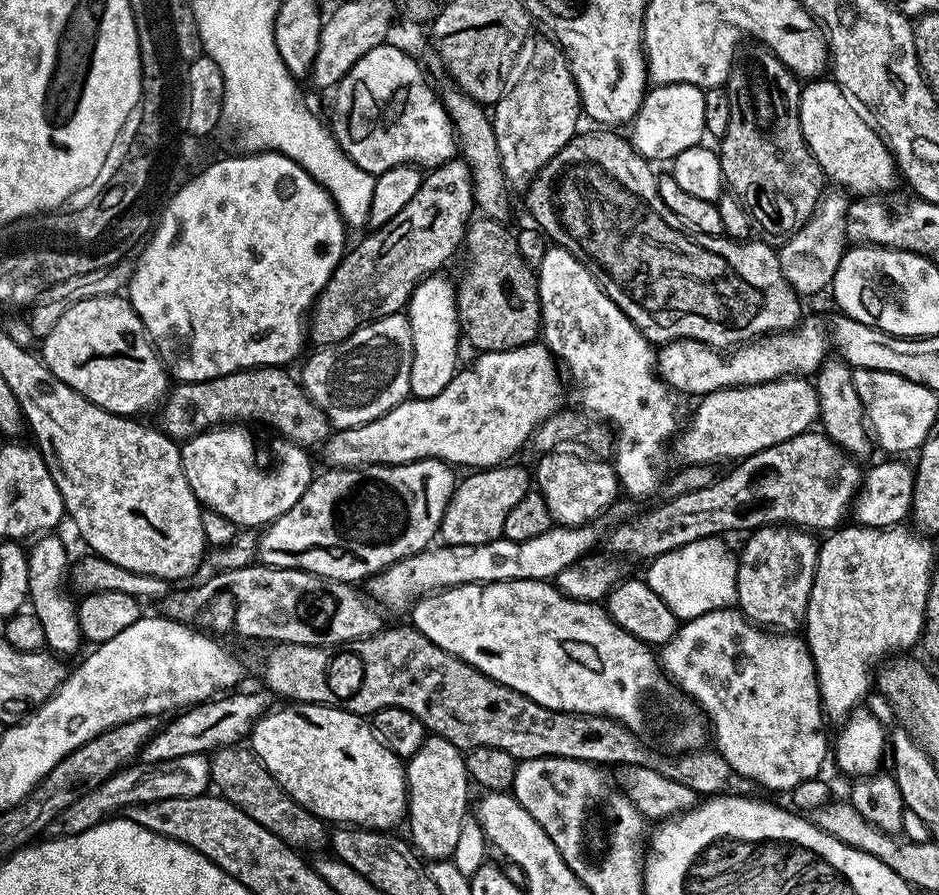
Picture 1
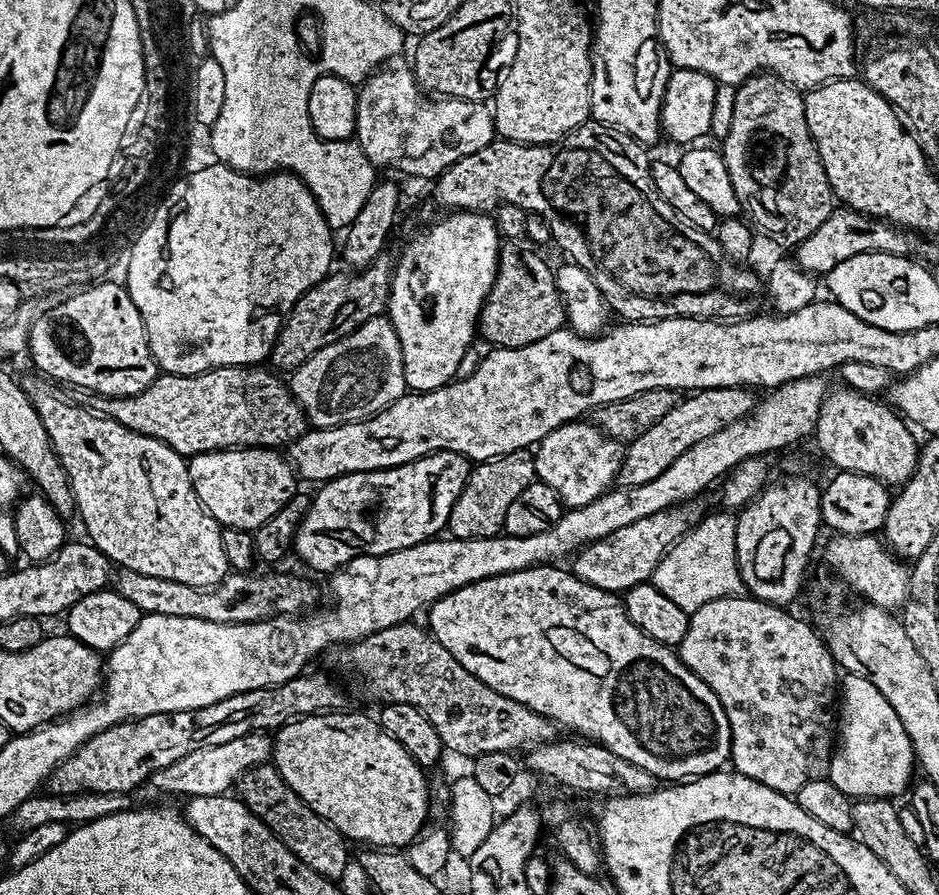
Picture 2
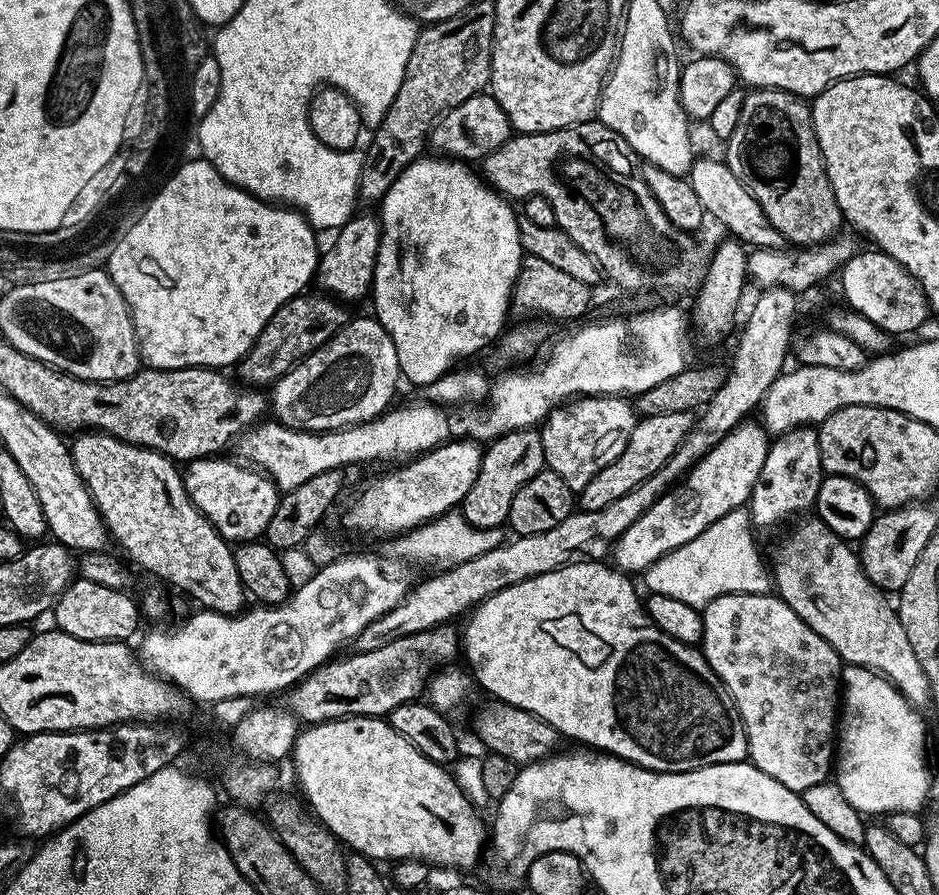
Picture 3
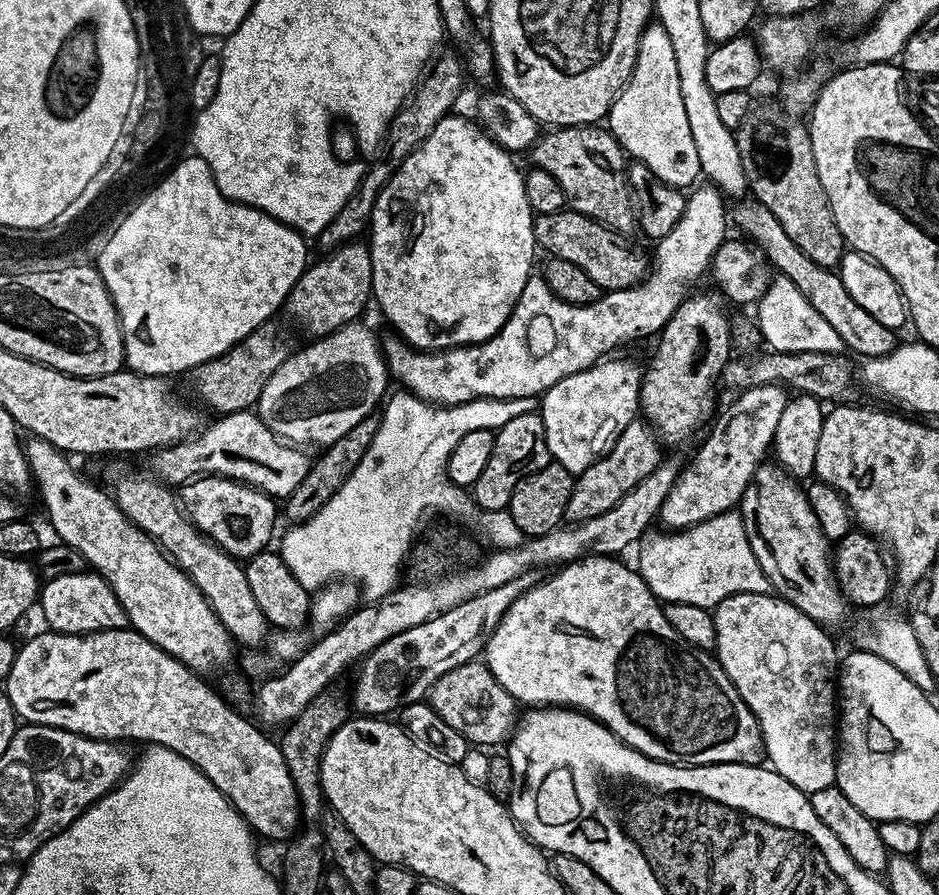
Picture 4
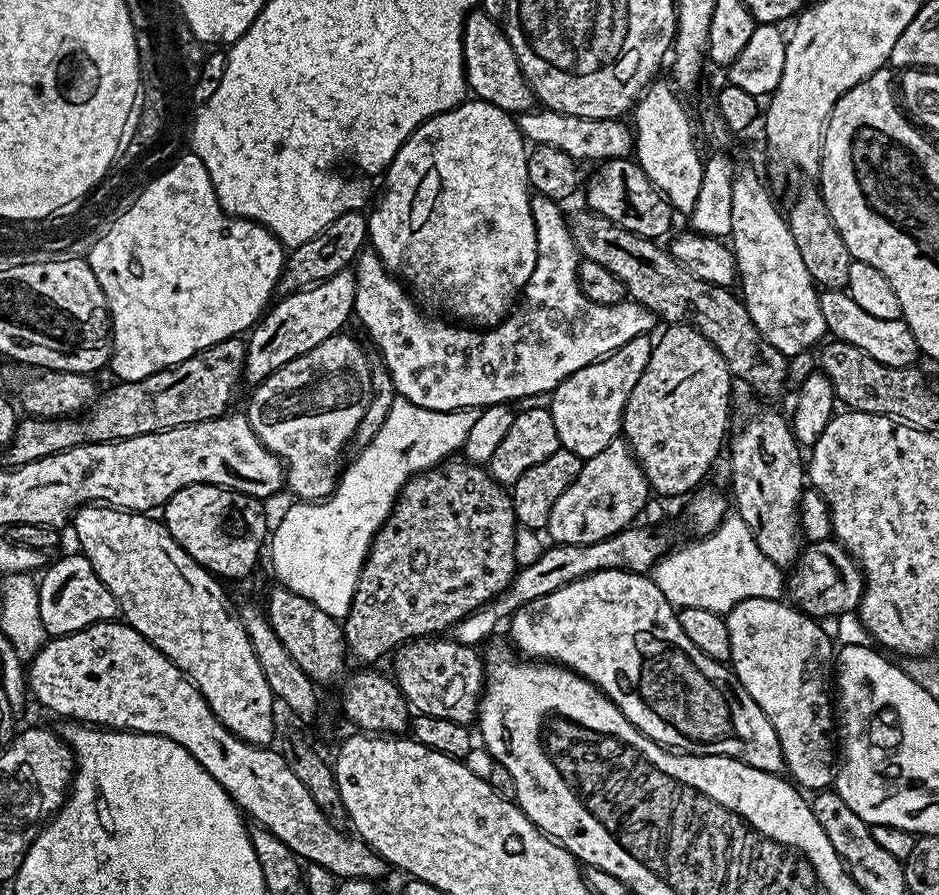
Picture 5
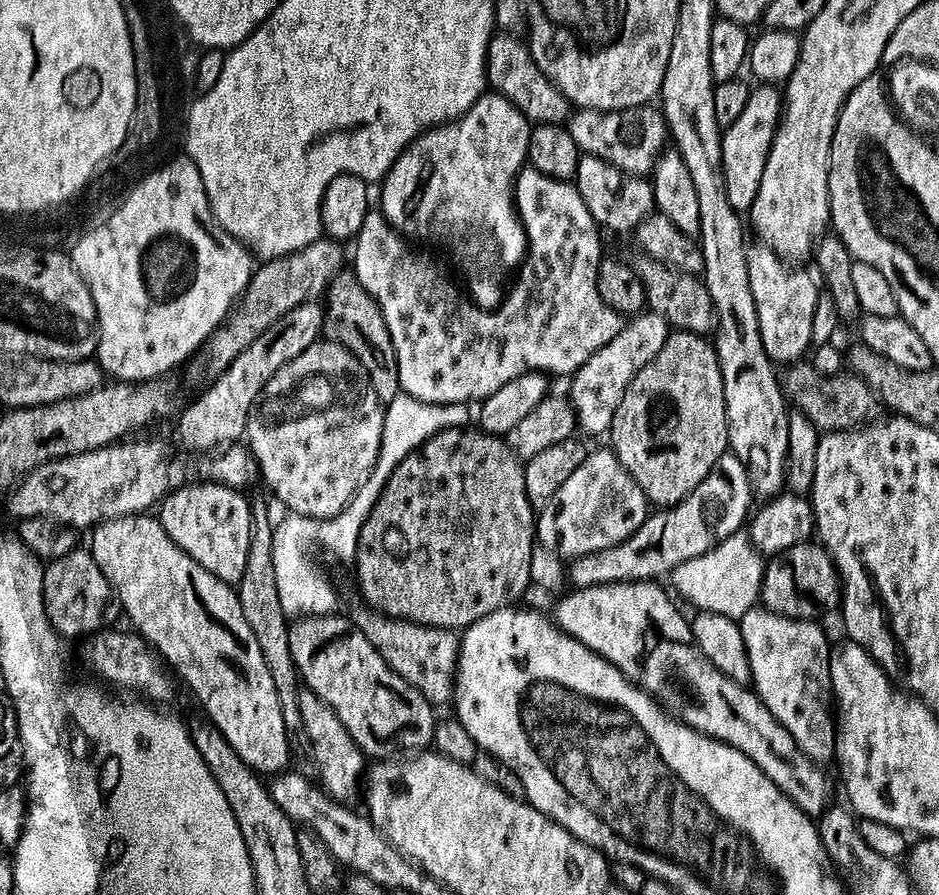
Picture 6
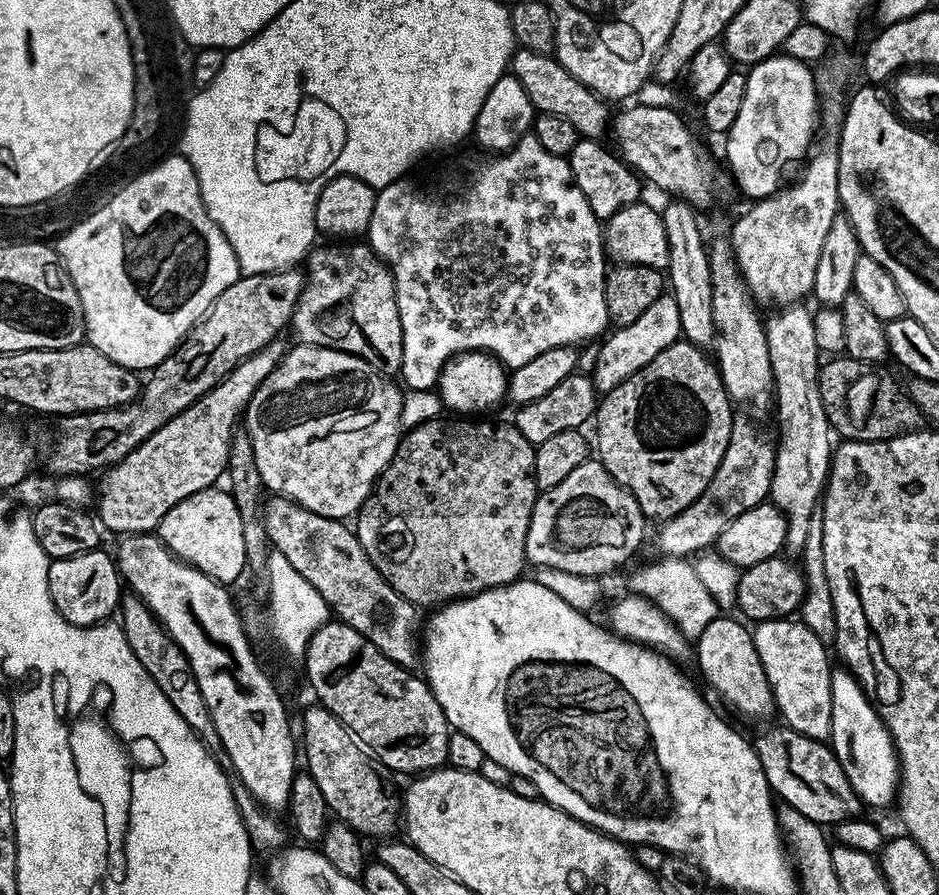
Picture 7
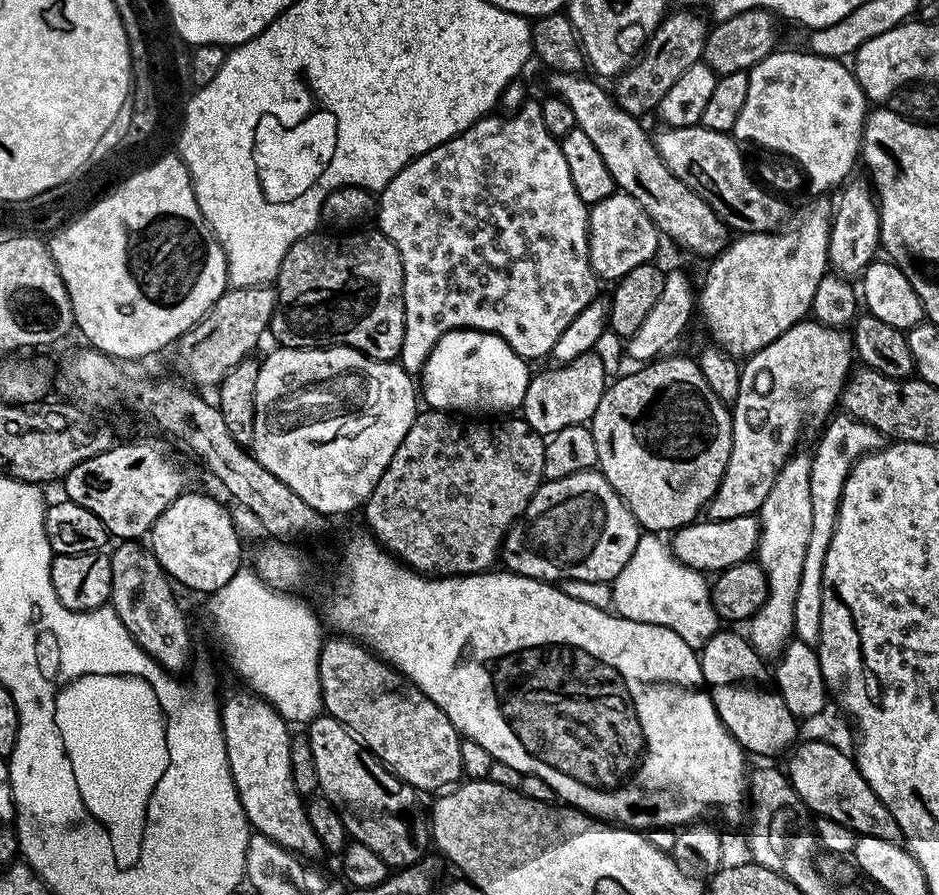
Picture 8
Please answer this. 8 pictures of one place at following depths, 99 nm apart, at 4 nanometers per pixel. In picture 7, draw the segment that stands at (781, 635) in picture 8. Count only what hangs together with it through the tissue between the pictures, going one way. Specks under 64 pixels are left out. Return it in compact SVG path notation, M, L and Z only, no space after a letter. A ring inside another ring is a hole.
M788 306L783 309L781 316L767 321L768 357L772 363L772 378L774 381L774 404L780 415L780 444L775 445L776 465L772 475L771 503L788 522L787 551L799 553L806 542L806 534L810 530L810 522L818 512L818 503L826 487L830 471L830 463L834 451L834 433L828 427L828 419L820 401L820 386L818 383L818 365L822 360L822 353L814 338L816 321L811 311L807 312L804 306Z

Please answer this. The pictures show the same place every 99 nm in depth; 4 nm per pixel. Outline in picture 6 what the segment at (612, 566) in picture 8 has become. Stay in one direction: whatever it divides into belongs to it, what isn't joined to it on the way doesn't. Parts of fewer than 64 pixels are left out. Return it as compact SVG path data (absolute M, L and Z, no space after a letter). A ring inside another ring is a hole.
M604 447L597 452L589 451L582 466L578 466L578 470L574 470L574 474L570 474L570 478L562 482L562 487L555 492L554 498L550 498L550 502L546 502L546 506L539 509L536 516L536 540L539 547L555 552L561 558L594 554L598 550L618 546L618 542L630 538L630 534L634 534L634 530L642 526L642 522L648 515L650 515L650 505L644 496L644 491L624 469L622 462L618 462L615 454Z

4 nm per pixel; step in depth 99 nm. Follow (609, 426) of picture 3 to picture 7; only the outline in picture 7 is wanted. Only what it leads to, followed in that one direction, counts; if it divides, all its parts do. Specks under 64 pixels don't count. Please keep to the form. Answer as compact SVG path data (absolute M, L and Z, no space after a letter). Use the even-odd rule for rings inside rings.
M670 294L660 296L644 313L638 317L638 322L630 322L630 326L616 328L613 336L600 348L596 356L596 369L590 372L592 383L596 385L597 393L603 394L614 390L630 374L642 370L650 358L658 358L666 346L681 339L680 315L678 314L678 302Z

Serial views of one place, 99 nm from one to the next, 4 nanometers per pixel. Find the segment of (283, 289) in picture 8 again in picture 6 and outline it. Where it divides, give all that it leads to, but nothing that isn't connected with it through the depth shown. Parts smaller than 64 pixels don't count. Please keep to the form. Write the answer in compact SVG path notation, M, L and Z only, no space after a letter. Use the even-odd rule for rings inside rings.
M348 270L338 273L332 279L326 293L327 300L323 335L356 355L358 362L368 372L370 382L374 386L374 394L378 394L381 405L386 406L394 397L401 395L402 389L398 378L398 358L394 354L394 342L390 342L390 330L386 330L386 322L382 318L378 302Z

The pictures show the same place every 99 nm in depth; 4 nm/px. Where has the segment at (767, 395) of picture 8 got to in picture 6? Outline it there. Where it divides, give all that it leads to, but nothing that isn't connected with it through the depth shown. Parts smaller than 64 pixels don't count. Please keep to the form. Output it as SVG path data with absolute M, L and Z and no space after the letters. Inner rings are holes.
M725 454L720 457L720 463L710 470L710 474L706 474L706 478L694 486L687 498L671 505L667 511L653 511L644 519L642 526L630 534L630 538L618 542L618 546L575 557L566 568L567 583L572 584L573 589L578 589L603 584L659 581L659 576L667 577L684 562L706 554L724 539L741 531L749 519L752 500L752 483L742 462L737 456Z

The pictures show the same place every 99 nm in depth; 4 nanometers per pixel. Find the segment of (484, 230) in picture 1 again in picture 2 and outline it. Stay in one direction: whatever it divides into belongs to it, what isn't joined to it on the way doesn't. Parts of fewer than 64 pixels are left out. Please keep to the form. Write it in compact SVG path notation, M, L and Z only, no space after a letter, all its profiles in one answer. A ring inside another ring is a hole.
M508 242L500 249L500 261L490 294L480 309L478 328L489 340L489 345L498 348L530 346L546 334L554 334L565 327L564 302L556 289L556 274L553 265L548 265L531 247L519 248L516 242Z

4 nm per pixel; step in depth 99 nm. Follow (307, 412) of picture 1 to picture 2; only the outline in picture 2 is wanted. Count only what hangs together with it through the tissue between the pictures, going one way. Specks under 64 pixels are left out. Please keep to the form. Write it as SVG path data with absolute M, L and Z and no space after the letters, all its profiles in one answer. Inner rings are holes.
M233 366L231 368L212 368L209 372L199 372L193 376L169 376L167 374L157 375L156 381L150 386L146 386L138 394L133 396L98 396L95 394L89 395L86 401L87 407L97 414L109 416L114 422L118 422L122 426L126 426L126 430L134 430L143 436L154 438L158 442L162 442L166 446L170 446L175 450L179 456L191 458L202 454L203 452L219 452L222 448L271 448L273 450L283 449L285 446L297 440L302 433L309 431L310 425L304 419L304 412L300 409L300 404L292 397L289 385L284 384L280 380L281 377L277 375L271 367L268 366Z

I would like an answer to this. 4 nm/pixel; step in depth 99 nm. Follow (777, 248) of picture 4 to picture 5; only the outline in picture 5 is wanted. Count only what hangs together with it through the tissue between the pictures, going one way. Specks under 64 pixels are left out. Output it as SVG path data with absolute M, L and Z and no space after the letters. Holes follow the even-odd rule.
M844 290L821 291L820 309L822 310L825 329L827 329L835 339L846 342L850 346L858 346L858 350L870 354L870 358L874 358L874 362L882 362L886 366L894 366L895 368L910 368L917 363L916 359L921 359L922 353L918 342L914 338L910 326L902 318L899 320L874 318L874 314L866 314L866 310L862 310L862 306L858 306L858 302L854 302L854 298L848 295L847 291Z

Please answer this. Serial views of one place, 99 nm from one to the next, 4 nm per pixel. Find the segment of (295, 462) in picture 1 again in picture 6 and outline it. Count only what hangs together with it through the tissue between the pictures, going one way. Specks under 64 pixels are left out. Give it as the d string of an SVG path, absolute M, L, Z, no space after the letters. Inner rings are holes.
M189 482L173 488L158 505L160 525L170 538L198 566L214 574L222 582L237 585L246 570L246 554L250 554L252 537L252 504L243 491L215 482Z

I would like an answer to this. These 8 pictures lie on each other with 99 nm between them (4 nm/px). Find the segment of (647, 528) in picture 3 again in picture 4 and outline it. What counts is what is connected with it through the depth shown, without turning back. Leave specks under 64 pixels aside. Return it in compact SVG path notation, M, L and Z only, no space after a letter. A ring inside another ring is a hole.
M763 384L748 389L743 389L732 404L726 419L719 418L713 423L714 428L710 436L701 446L698 454L692 462L681 469L681 474L663 502L659 514L659 521L663 527L670 530L681 530L706 521L718 514L735 509L740 502L746 486L752 483L753 475L767 457L766 452L771 449L774 431L778 428L778 421L790 399L790 392L787 387L775 384Z

